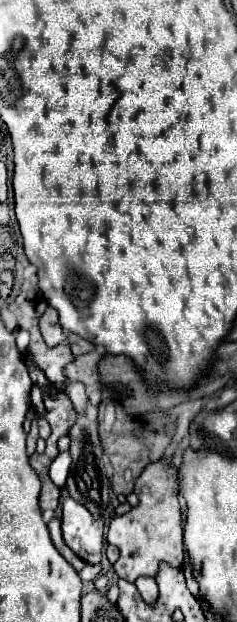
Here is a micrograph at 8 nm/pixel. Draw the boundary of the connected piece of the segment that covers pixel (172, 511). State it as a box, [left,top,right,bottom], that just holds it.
[107,460,183,582]

